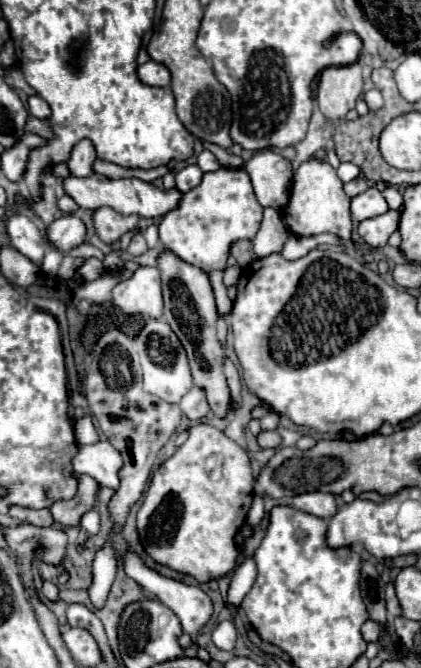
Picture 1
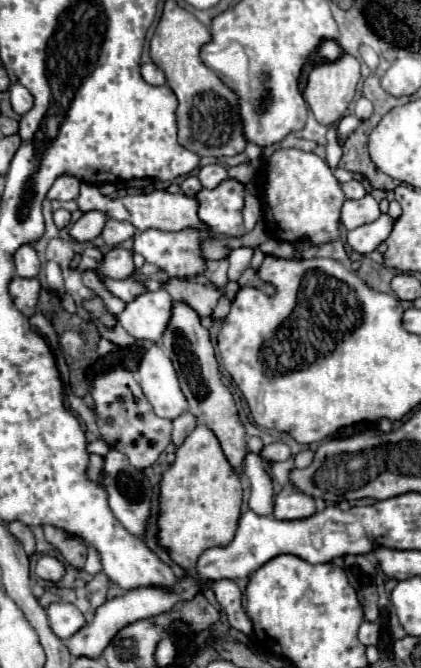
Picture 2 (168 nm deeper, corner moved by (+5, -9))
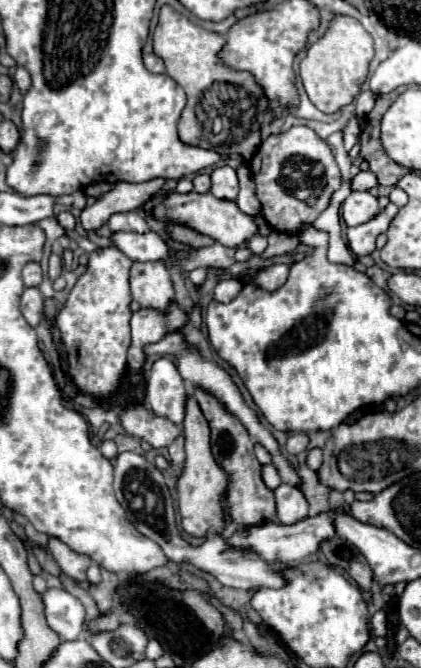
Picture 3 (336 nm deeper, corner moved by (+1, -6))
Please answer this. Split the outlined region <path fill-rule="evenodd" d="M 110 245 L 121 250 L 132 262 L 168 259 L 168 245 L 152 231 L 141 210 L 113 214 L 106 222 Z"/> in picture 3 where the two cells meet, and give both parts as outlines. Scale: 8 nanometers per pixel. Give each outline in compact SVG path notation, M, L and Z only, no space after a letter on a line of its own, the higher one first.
M141 210L113 214L106 225L109 226L107 230L109 233L128 231L142 234L149 232L150 229Z
M151 229L142 234L136 232L113 232L107 234L110 245L121 250L132 262L149 262L168 259L168 245Z

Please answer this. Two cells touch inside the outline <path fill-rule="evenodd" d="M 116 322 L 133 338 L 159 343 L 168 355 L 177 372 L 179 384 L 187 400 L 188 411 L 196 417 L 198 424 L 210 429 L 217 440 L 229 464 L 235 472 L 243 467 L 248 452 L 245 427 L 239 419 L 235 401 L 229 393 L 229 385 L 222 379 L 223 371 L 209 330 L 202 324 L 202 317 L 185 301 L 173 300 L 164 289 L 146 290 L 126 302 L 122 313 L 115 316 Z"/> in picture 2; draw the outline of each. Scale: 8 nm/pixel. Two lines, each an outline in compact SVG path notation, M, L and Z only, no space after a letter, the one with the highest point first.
M164 289L146 290L126 302L116 322L133 338L159 343L172 313L173 298Z
M173 300L172 313L168 325L159 342L168 355L177 372L179 384L187 400L188 411L196 417L198 424L210 429L217 440L229 464L235 472L243 467L244 457L248 452L245 427L239 419L235 401L229 393L229 385L222 379L223 371L209 330L202 324L202 317L185 301Z

